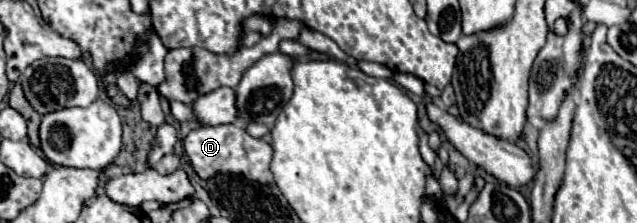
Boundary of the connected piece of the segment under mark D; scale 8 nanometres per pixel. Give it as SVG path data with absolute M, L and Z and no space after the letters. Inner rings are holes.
M220 124L220 126L200 126L192 130L184 140L184 150L194 166L196 174L202 180L212 178L214 174L232 174L244 176L256 184L272 184L270 160L272 160L272 144L262 138L252 138L244 128L236 124Z

